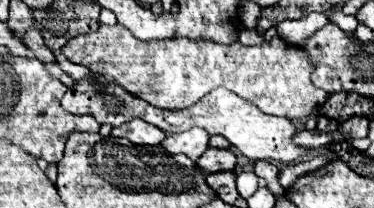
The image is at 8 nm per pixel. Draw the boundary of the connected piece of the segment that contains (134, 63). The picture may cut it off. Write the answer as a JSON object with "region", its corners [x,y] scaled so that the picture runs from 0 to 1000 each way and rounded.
{"region":[[[273,120],[246,168],[209,168],[187,188],[160,245],[187,303],[241,322],[278,361],[289,399],[310,399],[348,457],[444,534],[513,514],[578,418],[626,438],[663,495],[684,505],[701,543],[765,572],[824,563],[877,476],[877,447],[845,428],[829,389],[845,313],[824,284],[824,255],[765,207],[754,178],[733,178],[679,226],[658,226],[642,197],[588,216],[572,197],[513,197],[497,178],[374,197],[326,120]]]}

